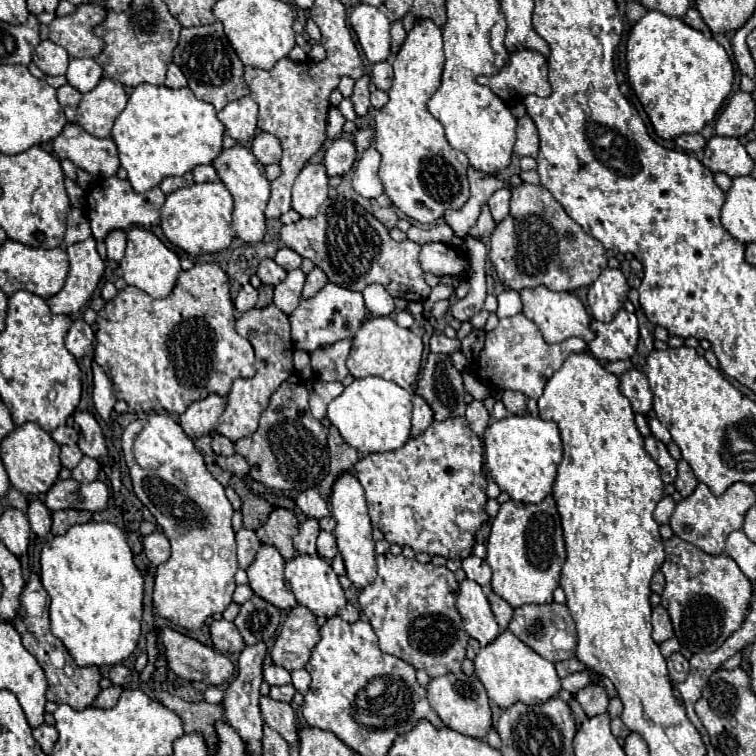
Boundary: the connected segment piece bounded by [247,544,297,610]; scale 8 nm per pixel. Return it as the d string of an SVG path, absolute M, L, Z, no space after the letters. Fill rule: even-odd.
M263 544L255 560L247 568L247 576L249 576L249 586L257 596L275 604L281 610L291 610L297 606L297 600L291 588L285 584L283 566L285 560L279 554L279 550L275 546Z

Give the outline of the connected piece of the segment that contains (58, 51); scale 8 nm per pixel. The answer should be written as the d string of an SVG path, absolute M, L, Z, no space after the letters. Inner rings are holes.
M43 40L35 52L33 52L33 62L35 66L49 76L61 76L67 72L69 66L69 54L65 48L59 44L53 44L49 40Z

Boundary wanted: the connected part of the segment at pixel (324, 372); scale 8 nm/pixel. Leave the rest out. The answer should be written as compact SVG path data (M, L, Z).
M345 338L345 340L339 340L335 344L329 344L311 352L313 376L323 382L331 382L331 380L341 382L349 374L345 360L349 356L351 344L353 344L353 338Z

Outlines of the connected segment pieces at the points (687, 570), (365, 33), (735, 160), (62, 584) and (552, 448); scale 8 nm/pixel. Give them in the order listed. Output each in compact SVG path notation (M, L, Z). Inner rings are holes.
M673 536L665 540L665 562L661 572L667 580L661 594L663 606L671 616L675 638L683 648L691 652L713 652L741 628L749 614L753 586L731 556L705 554L697 546Z
M359 2L351 16L349 22L357 34L357 40L367 56L369 62L383 62L387 60L391 36L389 36L389 18L385 16L385 10L381 6L371 6Z
M713 136L703 152L701 160L711 172L725 172L731 178L751 174L753 158L747 154L745 146L733 136Z
M109 522L71 526L63 536L53 536L40 554L40 579L51 598L51 632L65 644L77 666L113 666L133 654L141 634L143 576L133 562L133 552L123 530Z
M509 414L507 418L493 420L487 426L483 442L485 466L491 472L493 480L499 484L499 488L511 496L511 500L523 504L539 504L547 494L551 494L557 466L563 458L561 436L555 422L545 422L531 414Z

